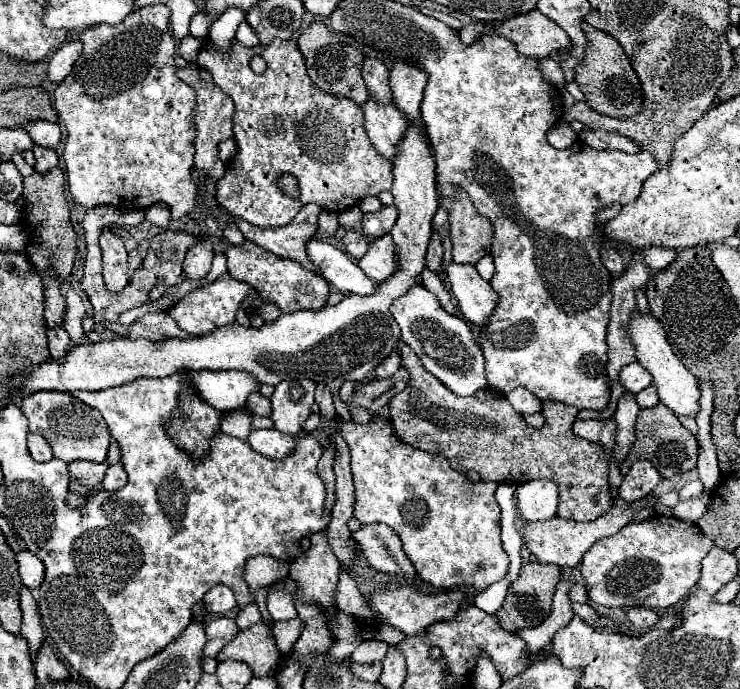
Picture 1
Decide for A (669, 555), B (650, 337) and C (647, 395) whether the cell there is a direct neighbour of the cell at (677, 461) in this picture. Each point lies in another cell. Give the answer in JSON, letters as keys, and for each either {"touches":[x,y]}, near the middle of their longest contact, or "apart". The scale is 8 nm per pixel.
{"A":"apart","B":{"touches":[669,409]},"C":{"touches":[650,406]}}

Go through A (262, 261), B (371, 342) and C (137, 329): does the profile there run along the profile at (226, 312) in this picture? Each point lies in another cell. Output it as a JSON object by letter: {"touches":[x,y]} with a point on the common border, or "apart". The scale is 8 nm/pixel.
{"A":{"touches":[242,281]},"B":{"touches":[214,330]},"C":{"touches":[178,324]}}

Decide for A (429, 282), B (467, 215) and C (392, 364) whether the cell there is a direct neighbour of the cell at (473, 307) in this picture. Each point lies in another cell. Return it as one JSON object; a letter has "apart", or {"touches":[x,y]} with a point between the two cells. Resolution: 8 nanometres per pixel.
{"A":{"touches":[451,296]},"B":{"touches":[464,263]},"C":"apart"}

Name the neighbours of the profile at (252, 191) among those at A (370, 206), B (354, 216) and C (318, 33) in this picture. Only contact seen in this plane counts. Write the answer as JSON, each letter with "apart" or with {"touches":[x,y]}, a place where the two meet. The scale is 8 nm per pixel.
{"A":{"touches":[366,196]},"B":{"touches":[347,208]},"C":{"touches":[317,85]}}

